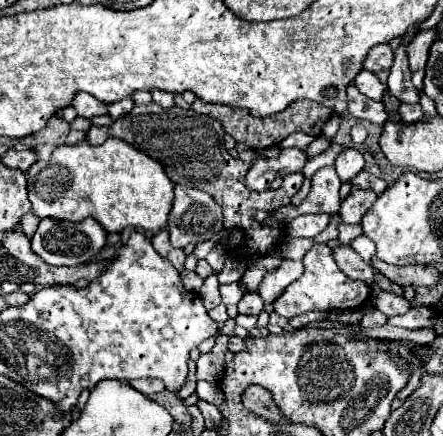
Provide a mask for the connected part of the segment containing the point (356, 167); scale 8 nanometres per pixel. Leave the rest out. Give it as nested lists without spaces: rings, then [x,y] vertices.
[[[344,148],[336,158],[336,172],[342,182],[348,182],[364,168],[364,158],[354,148]]]

